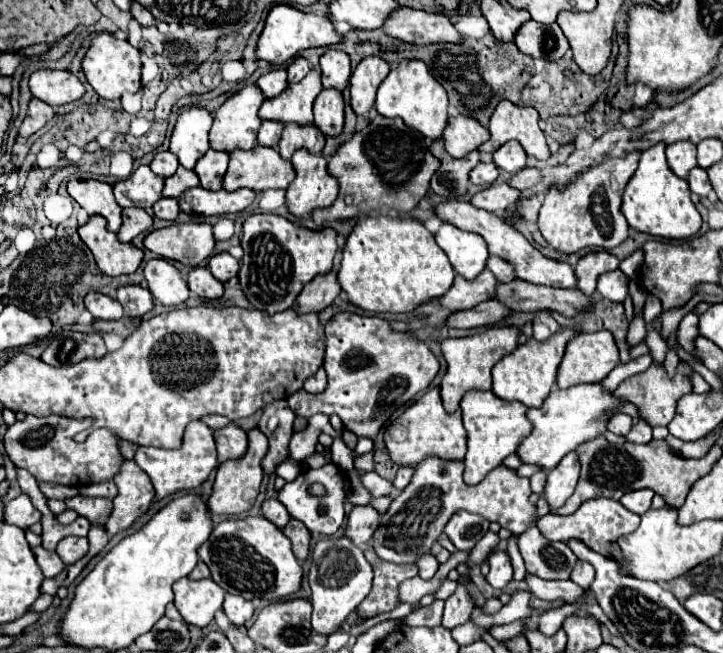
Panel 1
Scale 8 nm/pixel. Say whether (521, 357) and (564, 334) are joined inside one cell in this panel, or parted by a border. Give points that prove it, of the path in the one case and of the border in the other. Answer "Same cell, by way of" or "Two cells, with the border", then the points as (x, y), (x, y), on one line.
Same cell, by way of (543, 355)

